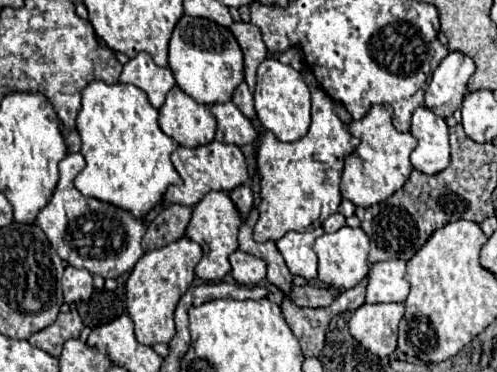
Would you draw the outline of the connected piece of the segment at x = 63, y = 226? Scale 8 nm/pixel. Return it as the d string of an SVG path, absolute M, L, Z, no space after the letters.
M69 153L59 163L59 183L45 209L37 215L37 225L45 231L51 245L57 249L59 257L77 269L87 269L93 275L101 277L119 277L125 271L131 271L137 259L143 255L141 237L145 233L145 223L135 219L131 213L109 205L99 203L97 199L81 195L73 179L83 169L83 155Z

